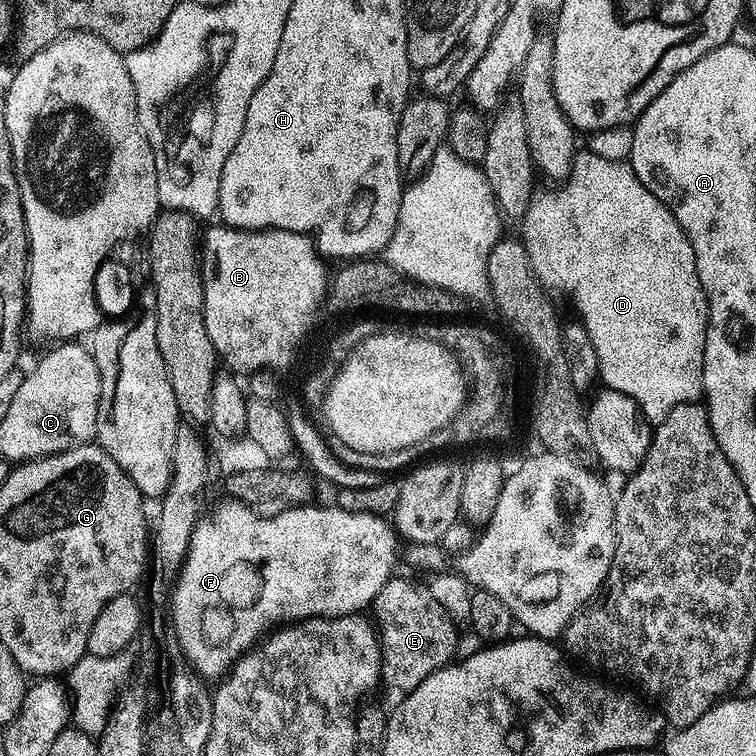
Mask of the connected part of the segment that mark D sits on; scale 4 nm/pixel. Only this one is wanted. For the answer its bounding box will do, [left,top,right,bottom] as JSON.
[524,150,708,422]

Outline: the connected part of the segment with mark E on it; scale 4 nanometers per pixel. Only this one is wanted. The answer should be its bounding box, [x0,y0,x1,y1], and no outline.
[370,579,458,694]

